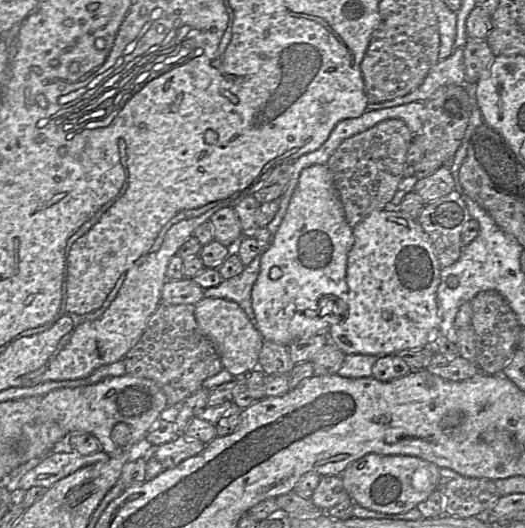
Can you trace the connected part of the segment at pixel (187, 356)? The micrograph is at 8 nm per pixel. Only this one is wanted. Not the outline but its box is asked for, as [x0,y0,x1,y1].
[123,303,223,413]

